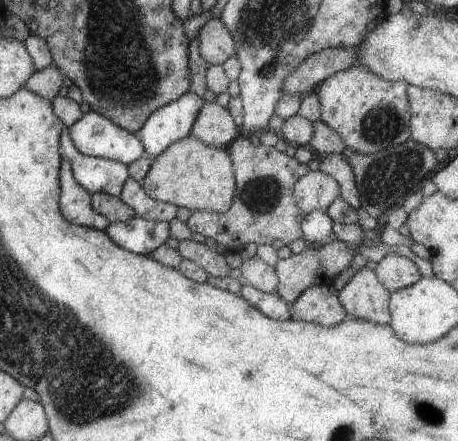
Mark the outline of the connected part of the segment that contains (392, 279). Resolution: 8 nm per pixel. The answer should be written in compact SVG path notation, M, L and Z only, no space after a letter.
M391 252L376 262L374 273L389 292L411 286L421 277L413 261Z

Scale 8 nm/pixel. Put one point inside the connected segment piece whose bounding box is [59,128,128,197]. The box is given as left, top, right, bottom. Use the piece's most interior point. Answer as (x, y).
(95, 174)

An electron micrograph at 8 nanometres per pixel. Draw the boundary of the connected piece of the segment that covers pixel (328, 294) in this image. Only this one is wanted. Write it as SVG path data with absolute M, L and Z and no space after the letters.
M333 284L306 288L290 305L291 319L321 326L336 325L346 315Z

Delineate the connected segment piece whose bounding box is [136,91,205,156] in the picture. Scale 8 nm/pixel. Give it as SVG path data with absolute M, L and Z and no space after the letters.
M189 91L149 114L136 132L145 154L157 156L169 143L189 135L204 101Z

